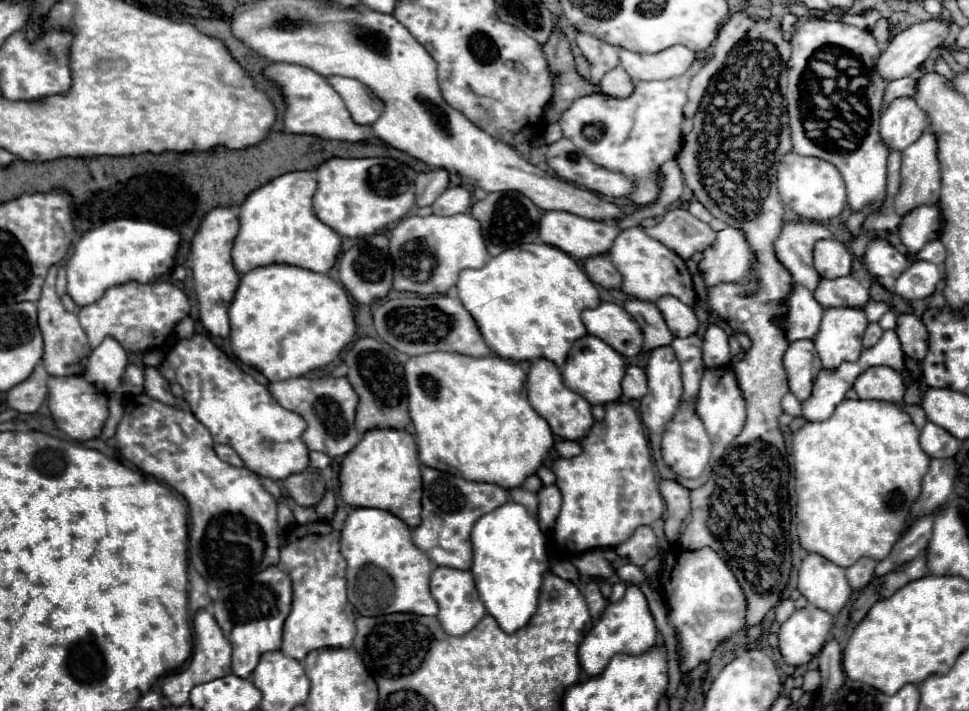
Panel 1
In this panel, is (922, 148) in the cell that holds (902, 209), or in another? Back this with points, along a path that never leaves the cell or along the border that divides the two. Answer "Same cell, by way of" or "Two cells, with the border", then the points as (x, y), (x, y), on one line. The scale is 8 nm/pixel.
Same cell, by way of (916, 179)

